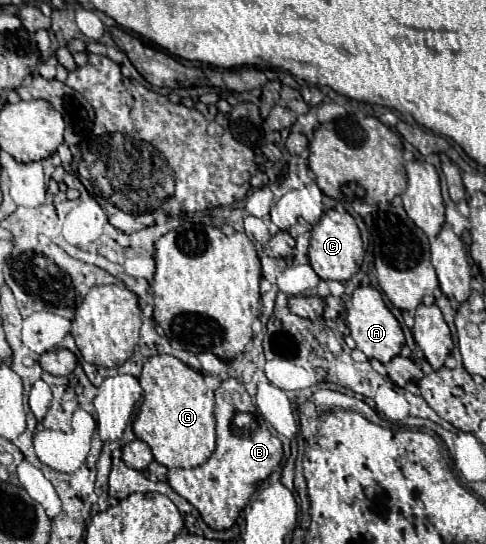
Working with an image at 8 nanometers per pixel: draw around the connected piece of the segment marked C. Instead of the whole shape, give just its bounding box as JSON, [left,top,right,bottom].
[308,209,364,283]

